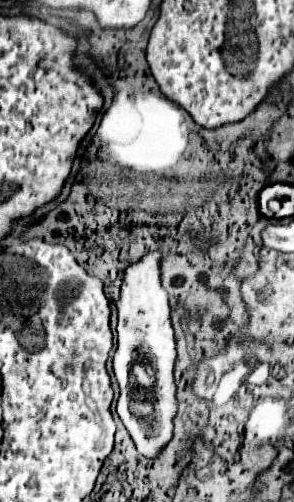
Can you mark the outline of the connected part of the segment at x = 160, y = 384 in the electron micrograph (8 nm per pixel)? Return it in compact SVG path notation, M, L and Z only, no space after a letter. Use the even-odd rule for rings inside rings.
M149 250L141 256L141 260L133 262L125 268L123 284L121 284L121 296L117 300L117 350L113 356L113 372L119 384L119 400L117 400L117 414L125 428L129 430L137 450L153 458L169 440L173 434L173 416L177 410L175 400L175 382L173 382L173 364L175 364L175 338L173 338L173 326L171 326L171 306L167 290L161 284L161 250Z

